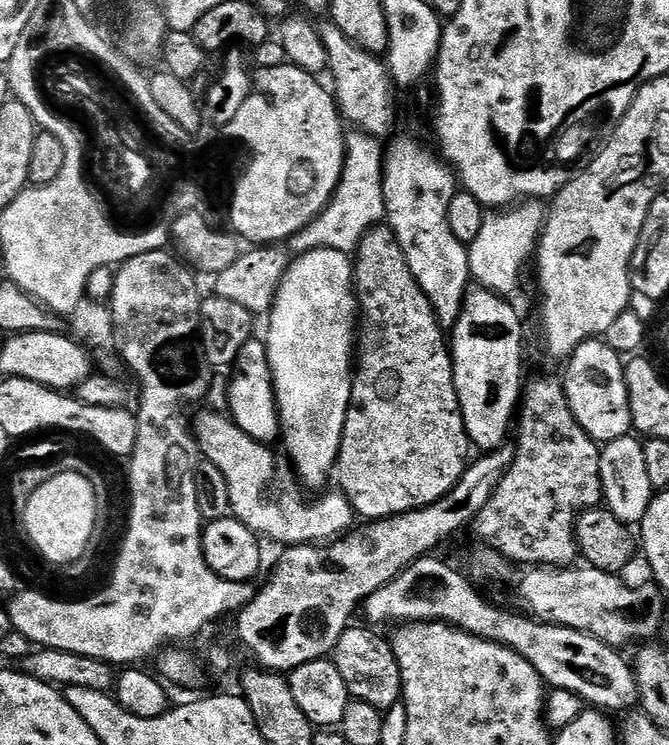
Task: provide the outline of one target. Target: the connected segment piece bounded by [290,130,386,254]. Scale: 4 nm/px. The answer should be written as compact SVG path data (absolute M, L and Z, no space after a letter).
M359 130L353 131L347 137L344 146L344 173L340 178L340 184L337 185L332 201L326 205L323 212L291 238L290 246L293 253L299 254L319 248L351 253L360 244L364 233L369 228L377 227L385 219L382 187L384 162L380 144L381 141L377 137Z

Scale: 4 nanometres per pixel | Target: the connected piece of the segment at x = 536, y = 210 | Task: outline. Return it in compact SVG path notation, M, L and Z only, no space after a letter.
M536 200L521 203L508 211L487 213L478 236L467 247L473 281L479 287L505 298L511 297L510 294L515 290L526 260L531 259L532 251L536 249L546 219L545 207Z

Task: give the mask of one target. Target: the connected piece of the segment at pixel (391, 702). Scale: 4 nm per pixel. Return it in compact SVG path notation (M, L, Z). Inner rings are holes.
M349 626L340 635L336 647L330 653L330 659L335 664L338 674L342 674L351 699L361 700L381 710L392 708L402 700L400 663L394 658L392 645L385 637L383 640L382 637L375 636L371 627L356 627Z

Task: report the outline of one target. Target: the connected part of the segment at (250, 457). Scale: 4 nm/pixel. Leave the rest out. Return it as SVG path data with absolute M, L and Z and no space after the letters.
M205 410L194 416L194 435L199 455L222 470L230 490L231 515L260 538L269 536L280 546L323 544L339 540L354 527L352 503L347 496L333 490L329 496L308 500L309 493L287 467L280 468L267 443L250 438L227 415Z

